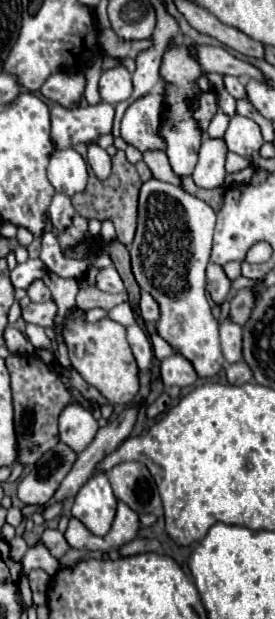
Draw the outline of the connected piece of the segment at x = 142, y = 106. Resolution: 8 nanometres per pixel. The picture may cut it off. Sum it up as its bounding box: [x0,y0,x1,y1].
[122,94,164,152]

